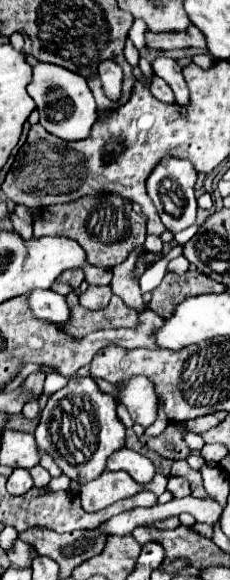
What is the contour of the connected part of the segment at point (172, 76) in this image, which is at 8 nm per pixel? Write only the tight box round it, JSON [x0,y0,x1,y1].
[152,57,190,107]

